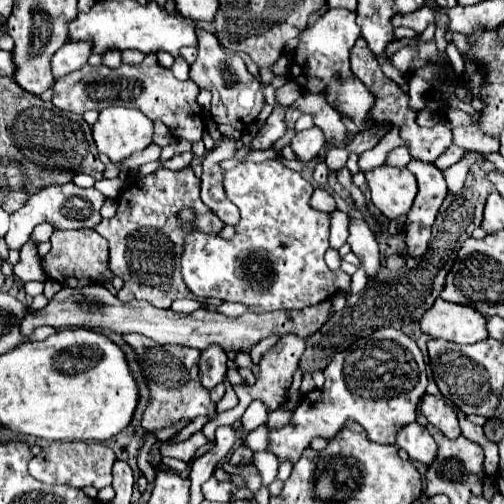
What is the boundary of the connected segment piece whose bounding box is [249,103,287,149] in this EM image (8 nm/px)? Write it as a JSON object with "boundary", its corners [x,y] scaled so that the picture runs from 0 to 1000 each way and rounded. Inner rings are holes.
{"boundary":[[[550,204],[542,224],[534,228],[530,244],[514,256],[514,264],[498,280],[494,296],[526,296],[526,284],[546,284],[565,264],[569,264],[569,252],[565,252],[565,212],[558,204]]]}

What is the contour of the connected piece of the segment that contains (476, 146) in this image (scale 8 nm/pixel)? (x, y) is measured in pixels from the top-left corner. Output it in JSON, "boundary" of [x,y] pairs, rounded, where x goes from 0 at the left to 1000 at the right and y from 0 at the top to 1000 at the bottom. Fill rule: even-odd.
{"boundary":[[[946,240],[935,252],[907,252],[899,284],[927,296],[927,300],[950,300],[950,304],[986,304],[990,300],[990,276],[966,272],[946,256]]]}

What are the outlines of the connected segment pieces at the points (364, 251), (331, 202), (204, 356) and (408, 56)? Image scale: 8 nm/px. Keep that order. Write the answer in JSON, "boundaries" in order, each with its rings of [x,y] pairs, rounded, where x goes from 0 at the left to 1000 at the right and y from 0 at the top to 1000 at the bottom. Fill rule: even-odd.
{"boundaries":[[[[696,438],[692,442],[692,474],[688,474],[688,482],[696,486],[700,502],[712,510],[716,530],[728,538],[728,550],[744,554],[744,546],[756,534],[752,486],[748,486],[744,462],[728,450],[728,442]]],[[[629,371],[621,379],[615,407],[619,413],[645,423],[655,423],[667,415],[665,395],[649,379],[641,379],[641,371]]],[[[411,688],[407,696],[399,696],[395,746],[409,772],[419,774],[433,760],[444,758],[450,716],[450,696],[438,696],[435,688]]],[[[800,93],[792,97],[784,109],[772,113],[780,121],[780,129],[796,141],[796,145],[808,145],[812,141],[812,125],[819,125],[819,93]]]]}

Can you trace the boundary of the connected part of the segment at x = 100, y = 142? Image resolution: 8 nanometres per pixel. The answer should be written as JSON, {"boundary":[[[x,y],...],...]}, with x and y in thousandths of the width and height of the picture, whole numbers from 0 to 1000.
{"boundary":[[[212,212],[185,248],[188,288],[220,319],[244,319],[268,300],[284,300],[300,288],[300,272],[304,240],[272,216]]]}

